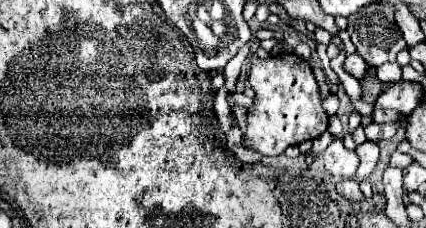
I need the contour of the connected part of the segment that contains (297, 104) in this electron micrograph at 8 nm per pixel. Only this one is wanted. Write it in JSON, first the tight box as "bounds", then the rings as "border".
{"bounds":[247,54,329,156],"border":[[[277,54],[265,60],[253,60],[249,84],[255,90],[255,106],[247,118],[247,148],[263,156],[279,156],[287,146],[319,138],[327,130],[329,118],[321,106],[313,70],[297,54]]]}

